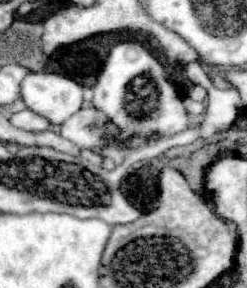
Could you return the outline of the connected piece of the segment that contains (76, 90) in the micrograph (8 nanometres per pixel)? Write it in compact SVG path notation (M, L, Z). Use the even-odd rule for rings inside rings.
M32 71L20 83L20 97L28 109L58 127L82 107L82 85L58 73Z

